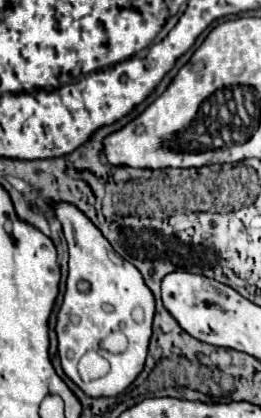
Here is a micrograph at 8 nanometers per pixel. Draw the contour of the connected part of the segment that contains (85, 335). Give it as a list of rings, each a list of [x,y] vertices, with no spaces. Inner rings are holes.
[[[51,203],[53,207],[53,215],[55,219],[61,223],[63,227],[63,235],[67,239],[67,245],[69,245],[69,277],[67,277],[67,291],[65,291],[65,299],[63,299],[63,305],[61,305],[61,311],[59,311],[59,317],[57,317],[57,337],[59,337],[59,357],[61,357],[61,367],[65,371],[65,375],[77,383],[85,395],[91,395],[91,397],[113,397],[113,395],[119,395],[121,391],[125,391],[133,381],[135,377],[141,373],[143,369],[143,363],[145,363],[145,357],[147,357],[147,343],[149,343],[149,337],[151,337],[151,323],[153,323],[153,315],[155,315],[155,299],[151,295],[151,289],[145,285],[141,273],[137,271],[137,267],[133,267],[129,261],[121,259],[111,243],[103,237],[103,233],[87,219],[87,215],[83,211],[79,211],[75,205],[71,203]],[[111,331],[121,331],[127,339],[129,339],[129,345],[123,353],[119,355],[113,355],[105,349],[101,349],[101,341],[111,333]],[[89,349],[95,349],[97,353],[101,353],[111,369],[105,377],[101,379],[95,379],[95,381],[89,381],[85,383],[79,373],[77,373],[77,361],[83,357],[85,351]]]

